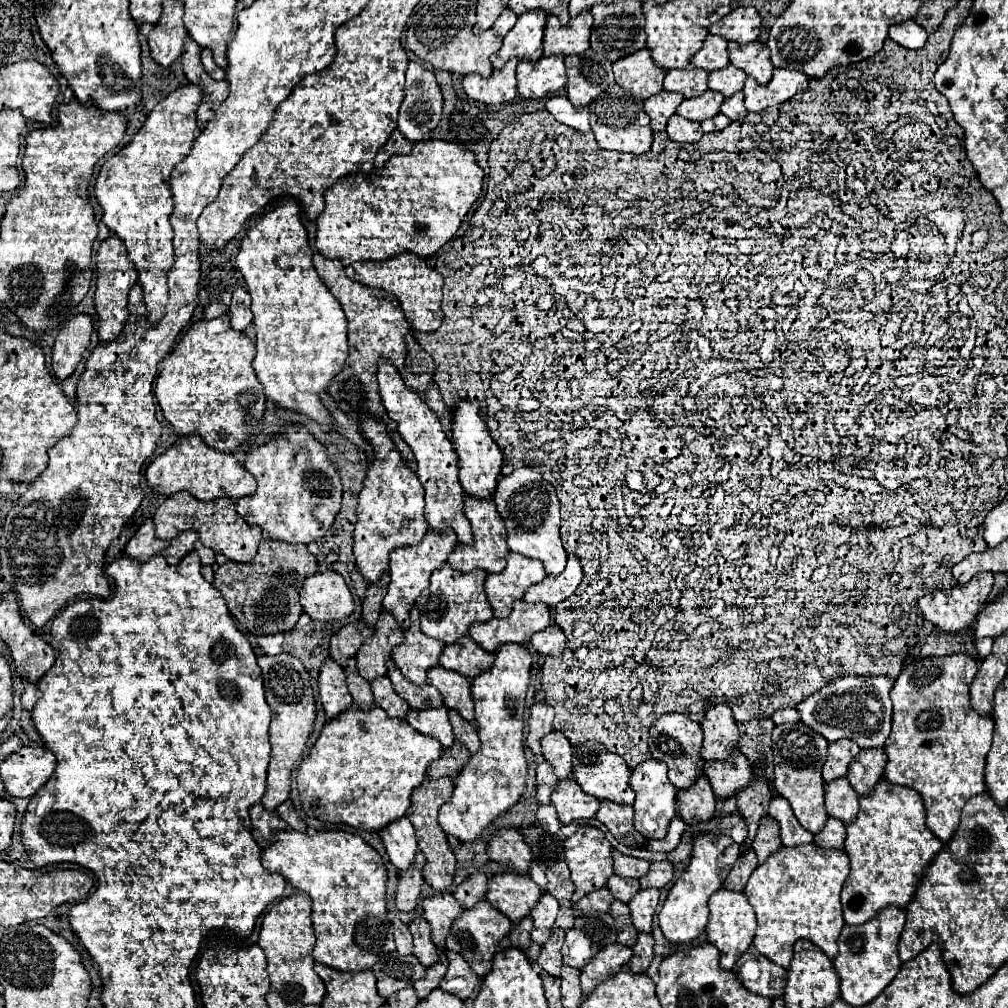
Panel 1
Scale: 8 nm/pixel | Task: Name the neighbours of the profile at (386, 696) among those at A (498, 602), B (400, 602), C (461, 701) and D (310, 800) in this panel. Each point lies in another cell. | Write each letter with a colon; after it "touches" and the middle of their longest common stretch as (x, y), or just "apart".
A: apart
B: apart
C: apart
D: touches (388, 714)

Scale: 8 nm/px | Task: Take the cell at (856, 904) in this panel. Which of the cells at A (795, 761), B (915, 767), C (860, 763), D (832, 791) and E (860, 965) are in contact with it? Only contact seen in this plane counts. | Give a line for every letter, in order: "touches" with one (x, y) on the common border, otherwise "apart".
A: touches (822, 826)
B: touches (922, 803)
C: touches (872, 790)
D: touches (853, 821)
E: touches (876, 916)

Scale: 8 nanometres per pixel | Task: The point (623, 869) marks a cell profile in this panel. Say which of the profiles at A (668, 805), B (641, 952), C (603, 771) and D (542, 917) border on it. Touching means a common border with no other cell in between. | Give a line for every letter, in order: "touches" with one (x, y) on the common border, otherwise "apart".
A: apart
B: apart
C: apart
D: apart

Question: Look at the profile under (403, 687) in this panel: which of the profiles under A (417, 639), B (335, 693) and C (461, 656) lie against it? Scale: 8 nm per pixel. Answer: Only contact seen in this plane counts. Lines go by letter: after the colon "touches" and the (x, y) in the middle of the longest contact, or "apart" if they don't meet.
A: touches (406, 677)
B: apart
C: apart

